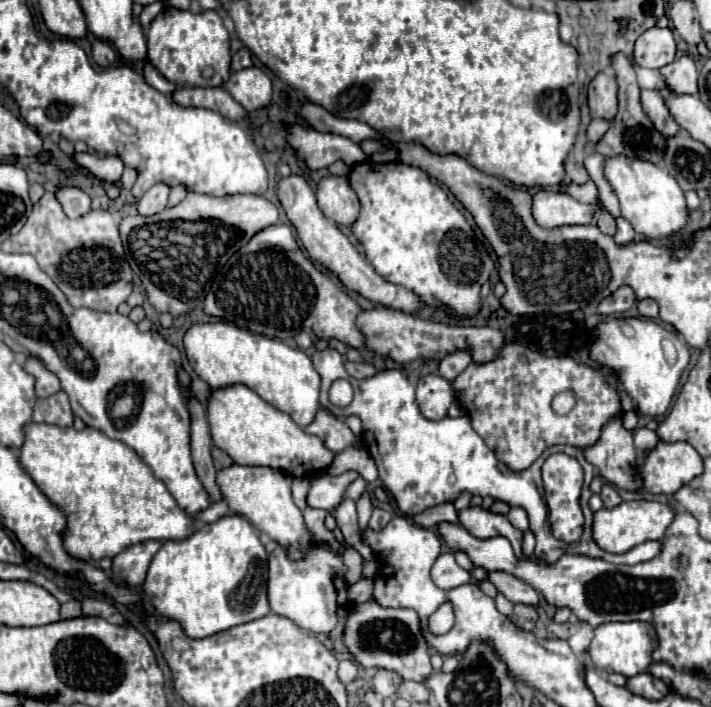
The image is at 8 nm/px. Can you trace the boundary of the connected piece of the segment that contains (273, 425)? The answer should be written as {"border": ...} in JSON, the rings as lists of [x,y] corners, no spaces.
{"border":[[[229,386],[225,390],[215,390],[207,404],[207,420],[211,426],[213,444],[225,450],[235,464],[247,466],[269,466],[289,472],[293,478],[309,478],[317,472],[325,472],[333,462],[335,454],[325,446],[325,442],[313,434],[303,432],[289,414],[263,402],[247,386]]]}

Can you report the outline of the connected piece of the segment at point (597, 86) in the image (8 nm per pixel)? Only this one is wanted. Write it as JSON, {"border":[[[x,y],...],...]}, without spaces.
{"border":[[[601,72],[589,84],[589,110],[593,116],[613,122],[619,106],[617,80],[611,72]]]}

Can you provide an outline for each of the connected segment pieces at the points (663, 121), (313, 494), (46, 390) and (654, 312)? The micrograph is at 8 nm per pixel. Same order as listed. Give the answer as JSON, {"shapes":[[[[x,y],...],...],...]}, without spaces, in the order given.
{"shapes":[[[[641,90],[641,104],[659,132],[663,132],[667,138],[673,138],[679,134],[681,126],[677,126],[673,114],[667,108],[667,102],[659,90]]],[[[345,472],[341,476],[319,476],[309,480],[309,494],[307,494],[307,506],[311,508],[323,508],[331,510],[341,502],[341,496],[345,488],[359,476],[359,472]]],[[[29,358],[25,362],[25,370],[35,376],[35,394],[37,398],[49,398],[61,390],[59,378],[49,372],[37,358]]],[[[639,300],[639,302],[637,302],[637,310],[639,310],[639,314],[645,316],[645,318],[657,318],[657,316],[659,316],[657,302],[653,302],[653,300]]]]}

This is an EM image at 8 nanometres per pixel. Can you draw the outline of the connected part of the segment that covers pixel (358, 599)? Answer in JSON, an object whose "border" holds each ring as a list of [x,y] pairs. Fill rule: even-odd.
{"border":[[[363,576],[359,582],[351,584],[349,586],[349,598],[355,604],[361,604],[361,602],[367,602],[369,598],[373,598],[373,578]]]}

